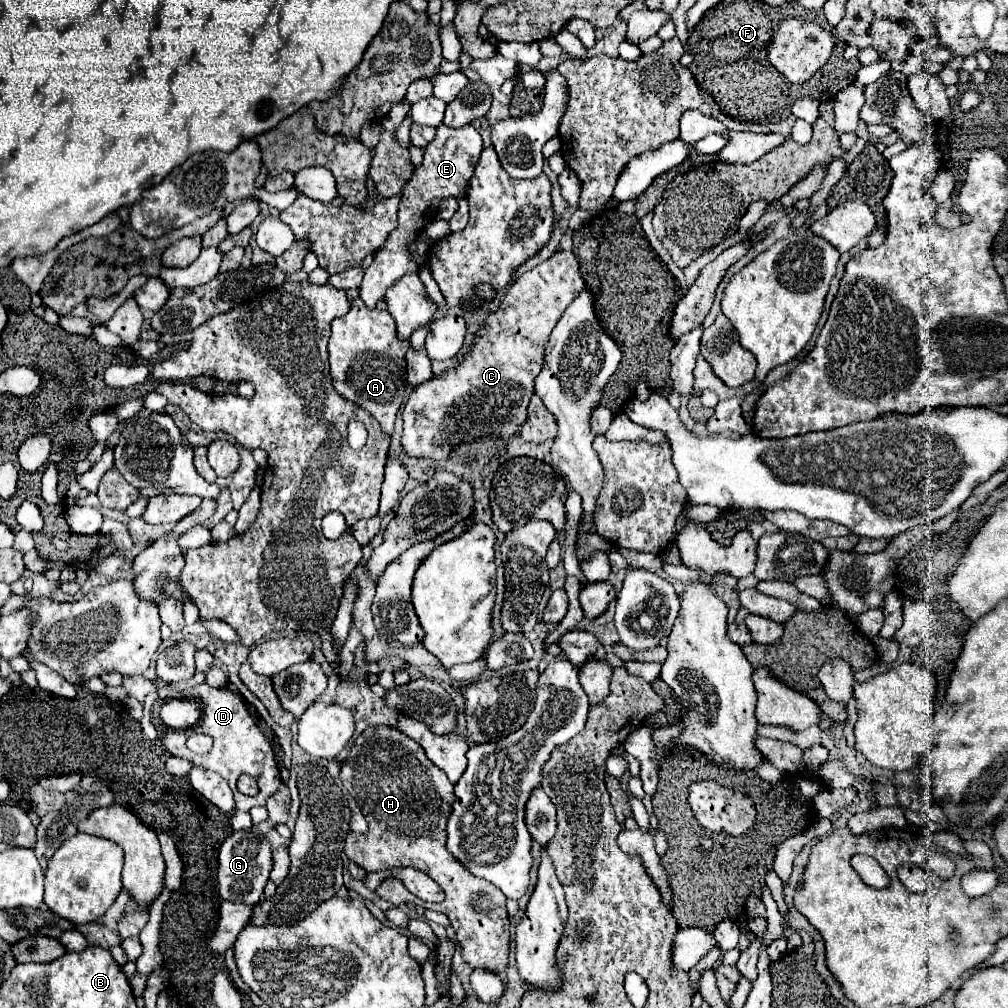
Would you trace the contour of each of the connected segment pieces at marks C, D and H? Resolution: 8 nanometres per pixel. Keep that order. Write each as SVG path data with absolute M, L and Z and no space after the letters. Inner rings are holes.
M556 252L530 272L524 272L506 292L500 308L486 318L480 342L466 360L440 378L414 388L402 408L402 446L408 456L444 460L454 444L468 436L514 436L526 420L526 408L534 394L534 378L542 370L544 350L552 328L568 304L584 290L578 260L572 252Z
M204 682L204 684L200 684L200 686L194 686L194 688L190 688L190 690L184 690L184 692L180 692L180 694L176 694L176 692L152 692L148 700L154 704L154 702L158 702L158 700L162 702L162 700L170 700L170 698L192 698L192 700L200 702L200 706L202 706L200 722L198 722L198 726L194 726L194 728L190 728L190 730L192 730L192 732L210 734L210 736L216 740L216 744L214 744L214 748L212 748L208 754L198 756L198 754L190 752L190 750L182 744L184 740L174 742L174 740L176 740L176 738L174 738L176 732L166 732L166 736L162 736L162 740L166 742L166 748L168 748L174 756L186 756L186 760L188 760L190 764L200 766L200 768L204 768L204 770L212 770L212 772L220 774L222 778L226 778L228 784L230 784L230 788L232 788L232 792L234 792L236 810L248 812L252 806L264 806L266 800L268 800L272 794L276 794L276 792L280 790L282 780L280 780L280 770L278 770L276 760L274 760L274 750L272 750L270 742L266 740L266 736L260 732L260 728L258 728L258 726L254 724L254 720L250 718L250 714L248 714L248 710L246 710L246 706L244 706L244 702L242 702L240 696L236 696L236 694L230 692L228 688L212 688L212 686L208 686L208 684ZM240 774L250 774L250 776L256 778L260 792L258 792L254 798L244 796L244 794L236 788L236 780L238 780Z
M388 726L366 728L354 742L354 750L348 752L340 766L340 780L344 788L358 802L364 818L368 820L368 832L348 832L344 854L364 868L374 872L380 868L414 866L434 878L444 890L446 898L440 904L430 904L416 898L400 880L384 880L376 894L394 906L400 902L412 902L428 910L438 910L450 918L456 938L462 946L462 958L472 968L494 972L504 988L508 986L508 950L510 950L510 922L506 914L506 896L486 880L472 876L448 850L446 850L446 824L452 812L454 786L436 768L424 748L404 732Z

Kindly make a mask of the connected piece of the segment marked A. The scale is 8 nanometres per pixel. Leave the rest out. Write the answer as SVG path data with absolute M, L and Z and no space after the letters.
M356 298L348 314L332 320L328 352L334 388L346 400L352 400L360 408L368 410L388 436L394 434L396 412L404 400L404 356L408 348L410 344L396 340L396 324L384 300L380 300L374 308L368 308L360 298Z

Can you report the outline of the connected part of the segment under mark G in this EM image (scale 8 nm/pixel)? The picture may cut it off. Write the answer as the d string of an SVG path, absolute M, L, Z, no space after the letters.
M254 828L234 832L232 836L228 836L222 842L220 854L218 854L216 886L218 886L220 898L228 900L228 902L236 902L236 904L254 906L262 898L264 886L270 876L270 868L272 868L272 848L270 848L268 840Z

